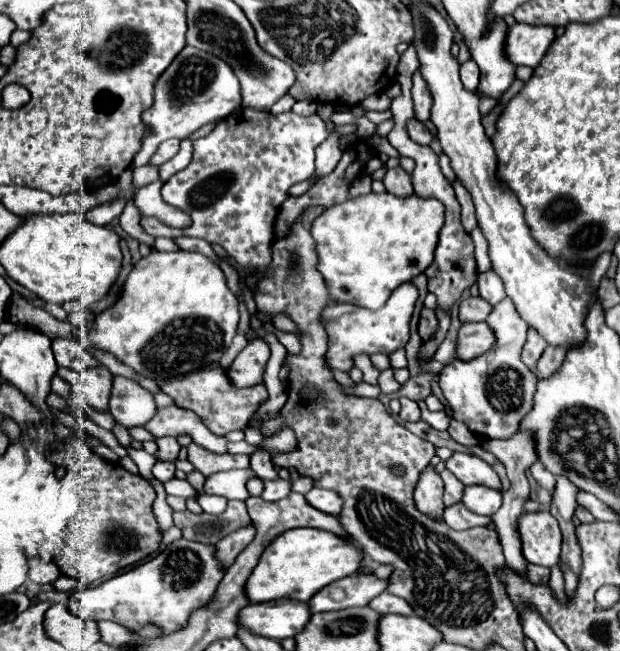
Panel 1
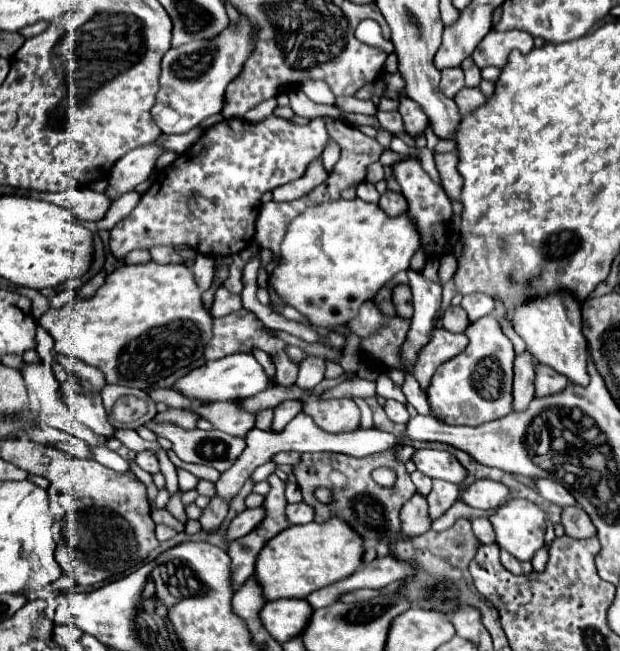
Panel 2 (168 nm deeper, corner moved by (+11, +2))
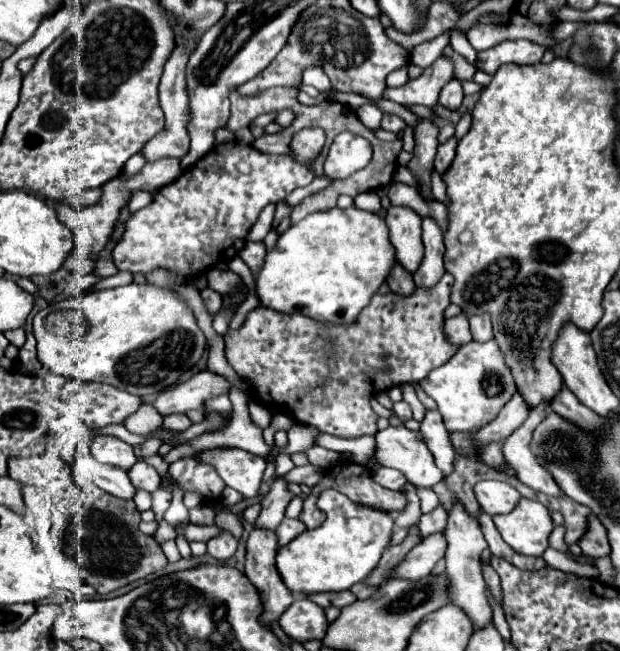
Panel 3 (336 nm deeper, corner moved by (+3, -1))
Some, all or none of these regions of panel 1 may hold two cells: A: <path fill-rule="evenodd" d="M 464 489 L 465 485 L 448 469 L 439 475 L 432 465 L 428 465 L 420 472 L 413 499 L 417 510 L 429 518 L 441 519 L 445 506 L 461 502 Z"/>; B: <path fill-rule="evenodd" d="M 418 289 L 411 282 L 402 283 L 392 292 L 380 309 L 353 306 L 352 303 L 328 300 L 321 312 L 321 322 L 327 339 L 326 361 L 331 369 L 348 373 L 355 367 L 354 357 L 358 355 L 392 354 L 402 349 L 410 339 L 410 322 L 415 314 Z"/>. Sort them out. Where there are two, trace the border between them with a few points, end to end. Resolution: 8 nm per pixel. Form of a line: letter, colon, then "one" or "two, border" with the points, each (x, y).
A: two, border (440, 475), (442, 502), (445, 505)
B: one

